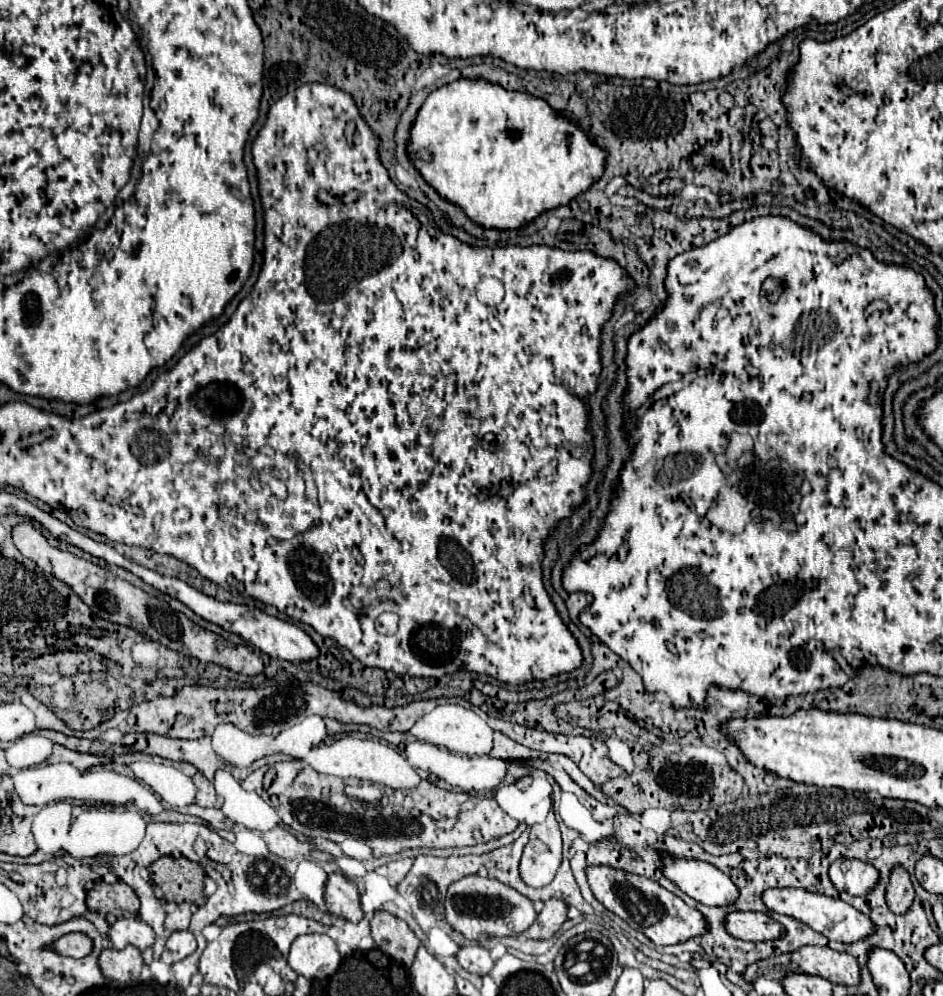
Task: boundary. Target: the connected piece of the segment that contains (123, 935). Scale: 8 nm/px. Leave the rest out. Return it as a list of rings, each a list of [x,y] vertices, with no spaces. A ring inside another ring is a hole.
[[[121,917],[109,927],[109,941],[113,943],[115,949],[125,949],[127,945],[135,945],[137,949],[145,951],[147,947],[153,945],[155,933],[141,919],[125,919],[125,917]]]

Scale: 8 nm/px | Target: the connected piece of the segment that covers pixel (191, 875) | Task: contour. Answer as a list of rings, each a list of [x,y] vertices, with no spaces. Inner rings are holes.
[[[161,857],[151,867],[153,883],[163,891],[165,901],[173,903],[195,903],[203,905],[203,879],[205,871],[201,863],[195,863],[191,859],[173,859],[173,857]]]

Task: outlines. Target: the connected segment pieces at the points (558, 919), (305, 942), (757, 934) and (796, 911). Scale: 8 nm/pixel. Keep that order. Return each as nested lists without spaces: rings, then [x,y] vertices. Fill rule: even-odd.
[[[547,899],[535,923],[523,931],[527,939],[549,939],[567,919],[567,905],[559,899]]]
[[[311,933],[293,941],[287,961],[297,975],[307,979],[325,979],[337,971],[341,965],[341,955],[333,939],[327,935]]]
[[[731,911],[725,917],[725,929],[731,937],[741,941],[769,941],[781,935],[781,923],[773,921],[767,913],[757,911]]]
[[[777,887],[763,891],[761,899],[763,899],[763,903],[769,911],[789,915],[789,917],[809,925],[817,933],[823,933],[831,941],[855,943],[857,939],[863,939],[865,935],[869,935],[873,931],[871,919],[865,917],[863,913],[859,913],[855,907],[851,907],[849,903],[845,903],[841,899],[825,897],[825,895],[819,895],[819,893],[805,891],[805,889],[777,889]]]

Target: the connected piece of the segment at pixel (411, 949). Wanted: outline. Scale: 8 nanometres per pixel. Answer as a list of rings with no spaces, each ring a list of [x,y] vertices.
[[[377,913],[371,921],[371,935],[377,943],[377,947],[393,957],[395,961],[405,963],[407,967],[413,963],[415,951],[421,945],[421,941],[411,933],[405,921],[389,915],[389,913]]]

